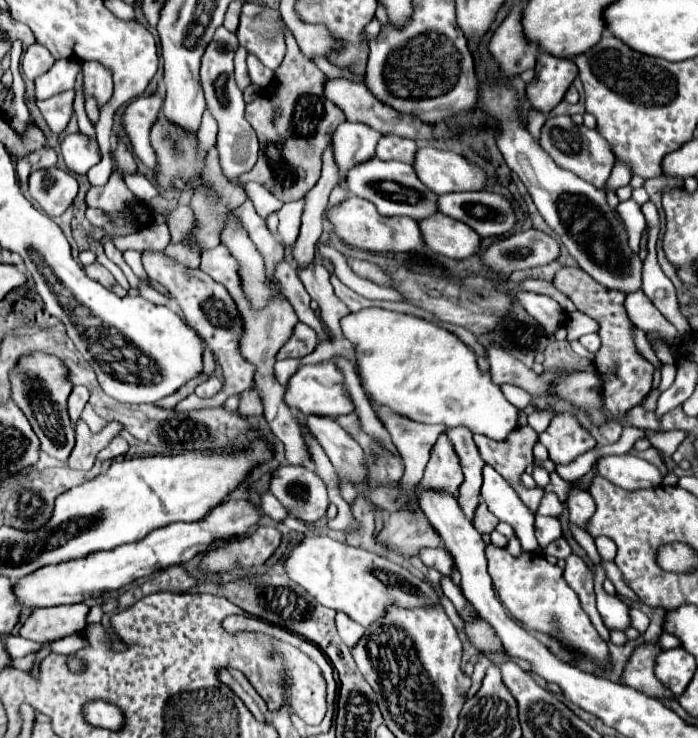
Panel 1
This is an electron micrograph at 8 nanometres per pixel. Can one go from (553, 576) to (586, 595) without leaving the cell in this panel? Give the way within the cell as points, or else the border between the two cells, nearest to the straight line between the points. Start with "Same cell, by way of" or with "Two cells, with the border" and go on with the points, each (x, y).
Two cells, with the border (563, 570), (564, 580), (577, 593), (581, 607), (591, 618), (593, 627), (599, 632), (603, 641), (607, 642)

